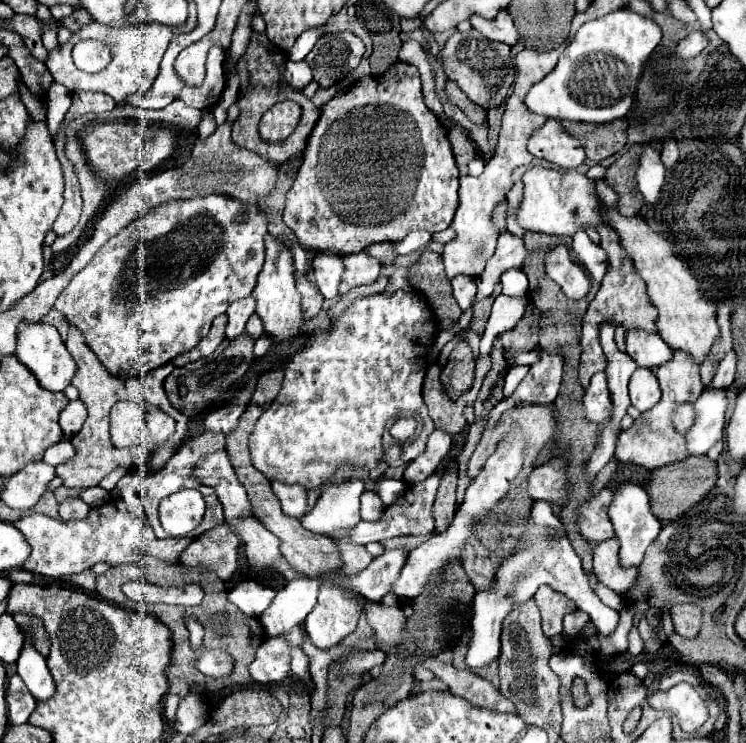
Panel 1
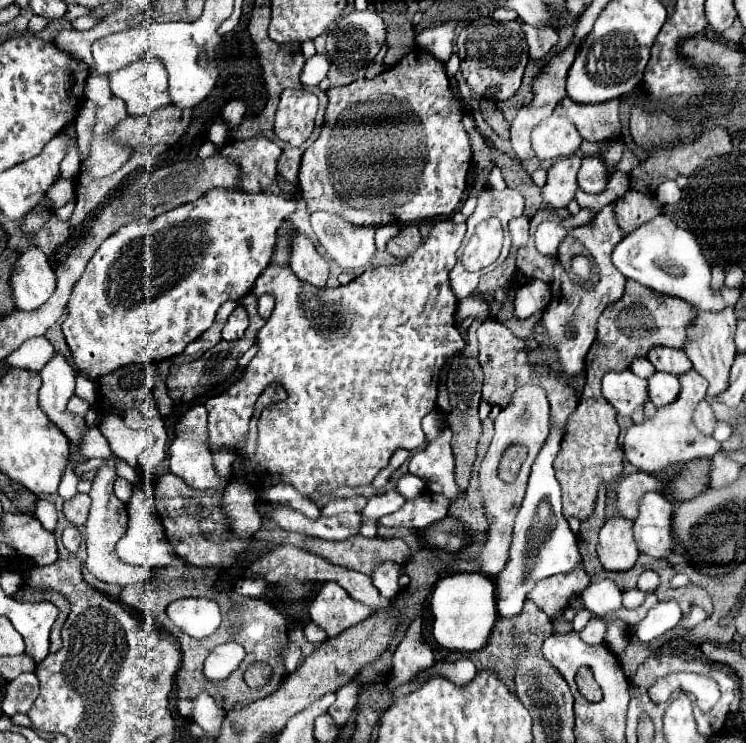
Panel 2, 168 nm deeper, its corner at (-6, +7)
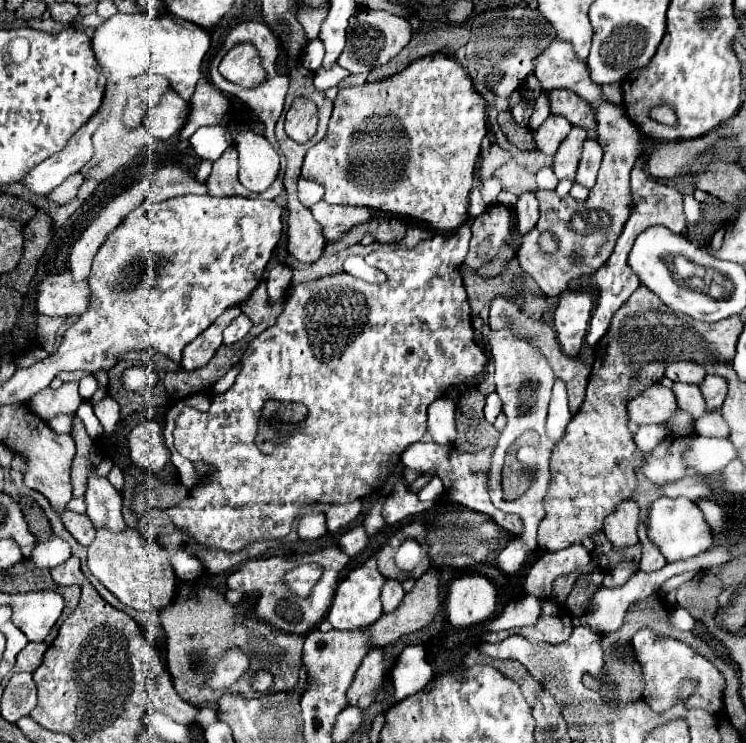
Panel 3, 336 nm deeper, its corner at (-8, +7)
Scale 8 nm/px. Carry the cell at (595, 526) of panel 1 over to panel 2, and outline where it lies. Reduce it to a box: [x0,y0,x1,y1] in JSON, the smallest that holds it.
[614,473,664,519]

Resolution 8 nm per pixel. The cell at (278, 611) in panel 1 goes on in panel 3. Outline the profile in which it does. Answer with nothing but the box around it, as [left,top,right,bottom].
[382,579,404,613]

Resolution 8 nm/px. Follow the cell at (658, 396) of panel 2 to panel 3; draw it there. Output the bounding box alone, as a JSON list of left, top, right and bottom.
[672,383,706,419]

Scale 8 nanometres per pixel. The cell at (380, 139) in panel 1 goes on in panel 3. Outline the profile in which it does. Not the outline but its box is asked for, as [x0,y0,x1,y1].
[302,53,486,233]

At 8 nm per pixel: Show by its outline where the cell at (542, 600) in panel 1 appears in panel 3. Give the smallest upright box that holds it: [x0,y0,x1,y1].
[524,545,590,601]

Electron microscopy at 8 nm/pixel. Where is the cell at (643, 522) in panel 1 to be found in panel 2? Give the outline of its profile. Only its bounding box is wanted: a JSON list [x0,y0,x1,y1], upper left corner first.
[634,491,674,557]

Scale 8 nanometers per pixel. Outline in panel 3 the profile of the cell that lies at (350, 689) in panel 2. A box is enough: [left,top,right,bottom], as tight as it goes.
[348,649,384,707]

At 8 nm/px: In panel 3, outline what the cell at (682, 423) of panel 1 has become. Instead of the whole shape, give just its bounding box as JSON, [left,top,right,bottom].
[694,411,730,437]

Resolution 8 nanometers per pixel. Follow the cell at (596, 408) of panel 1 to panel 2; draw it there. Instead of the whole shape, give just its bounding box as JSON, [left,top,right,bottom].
[602,369,648,417]

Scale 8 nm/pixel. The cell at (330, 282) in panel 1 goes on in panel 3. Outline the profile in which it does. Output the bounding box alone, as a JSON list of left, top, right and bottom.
[343,256,387,284]

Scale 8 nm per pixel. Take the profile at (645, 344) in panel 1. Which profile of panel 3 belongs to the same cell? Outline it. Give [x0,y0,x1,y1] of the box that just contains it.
[666,363,706,385]

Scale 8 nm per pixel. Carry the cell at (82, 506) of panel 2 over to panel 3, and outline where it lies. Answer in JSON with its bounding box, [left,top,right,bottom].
[62,511,96,547]

